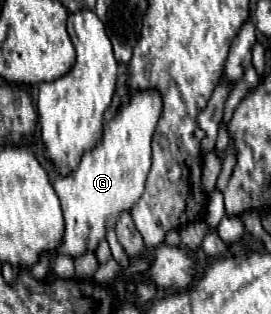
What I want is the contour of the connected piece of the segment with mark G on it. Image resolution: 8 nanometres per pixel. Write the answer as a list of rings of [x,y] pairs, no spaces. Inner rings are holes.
[[[140,90],[134,92],[110,120],[104,122],[102,140],[90,150],[84,152],[74,176],[62,178],[56,176],[52,180],[54,190],[62,202],[66,232],[62,238],[62,246],[50,254],[44,254],[36,268],[30,270],[32,278],[44,280],[50,270],[50,258],[56,254],[70,254],[80,256],[86,250],[96,250],[98,242],[106,238],[108,228],[114,228],[122,212],[130,212],[132,206],[142,196],[146,176],[150,172],[150,158],[152,158],[152,134],[156,130],[158,118],[162,114],[162,94],[160,90]]]

